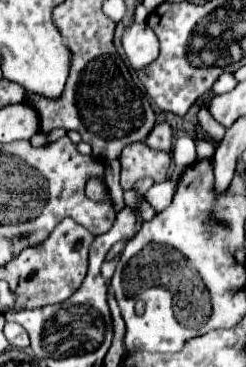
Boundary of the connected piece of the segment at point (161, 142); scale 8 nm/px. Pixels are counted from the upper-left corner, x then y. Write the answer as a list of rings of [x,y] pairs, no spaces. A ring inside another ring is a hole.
[[[161,122],[161,124],[157,124],[153,130],[151,130],[151,134],[147,136],[147,140],[145,140],[145,144],[149,146],[149,148],[153,148],[153,150],[161,150],[161,152],[171,152],[171,148],[173,148],[173,134],[171,134],[171,126],[167,124],[167,122]]]

